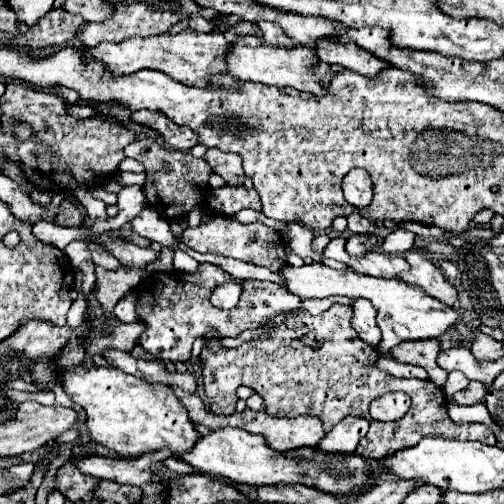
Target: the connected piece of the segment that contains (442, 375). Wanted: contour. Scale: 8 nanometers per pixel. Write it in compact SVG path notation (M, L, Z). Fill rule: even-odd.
M406 340L400 342L400 346L394 346L390 350L390 356L402 364L422 366L428 372L428 378L442 388L448 374L446 370L440 370L436 362L438 352L440 352L440 344L436 340Z

